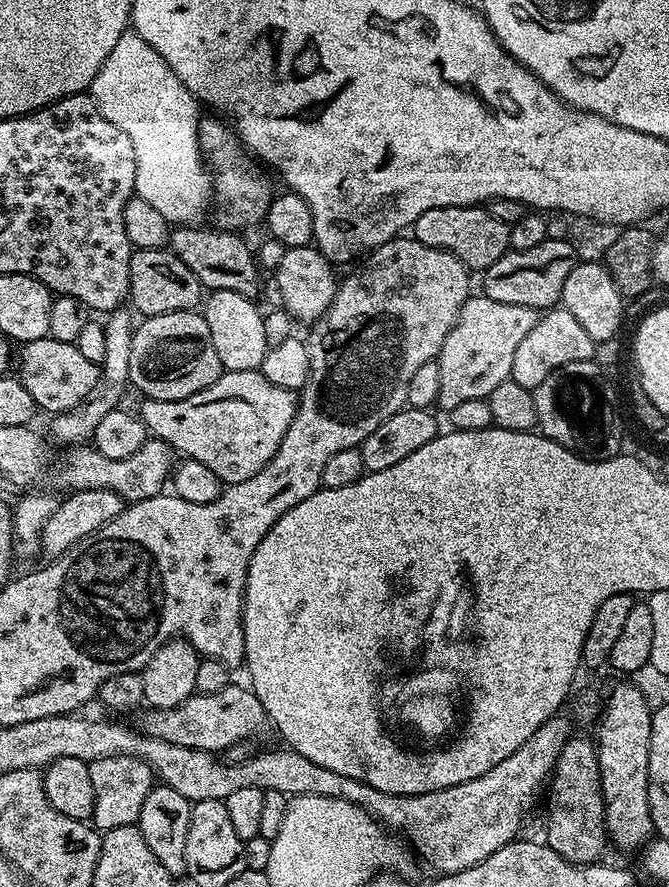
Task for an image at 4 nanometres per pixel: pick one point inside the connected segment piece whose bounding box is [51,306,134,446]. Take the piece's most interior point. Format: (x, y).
(74, 428)

